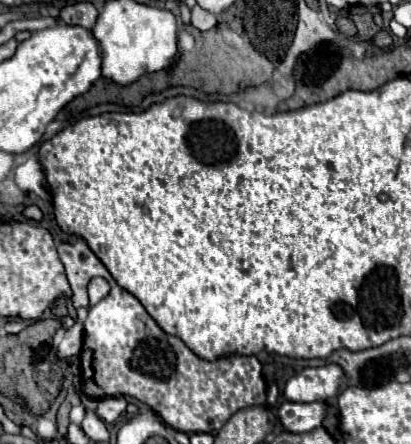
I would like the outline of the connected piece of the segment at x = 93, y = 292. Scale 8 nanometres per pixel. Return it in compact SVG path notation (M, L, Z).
M93 277L88 284L89 305L99 303L109 293L109 283L103 277Z

